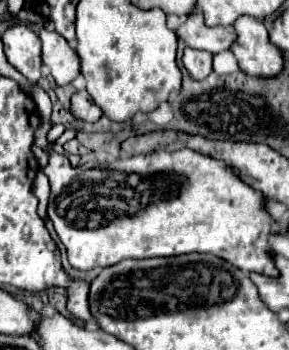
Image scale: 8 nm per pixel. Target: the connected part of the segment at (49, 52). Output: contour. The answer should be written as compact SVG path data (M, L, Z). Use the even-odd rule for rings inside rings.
M40 29L42 61L50 67L52 77L58 85L72 83L80 73L80 59L76 51L52 29Z

